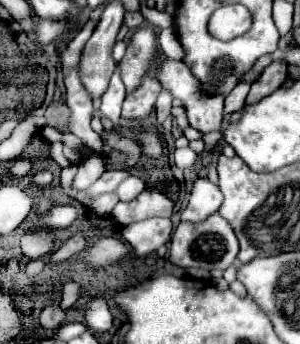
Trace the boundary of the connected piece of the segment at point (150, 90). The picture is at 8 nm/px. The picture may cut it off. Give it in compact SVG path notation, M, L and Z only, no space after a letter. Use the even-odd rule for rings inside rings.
M144 78L144 86L140 90L132 90L132 94L126 96L122 116L126 120L144 120L154 112L156 98L160 94L162 86L156 78Z

